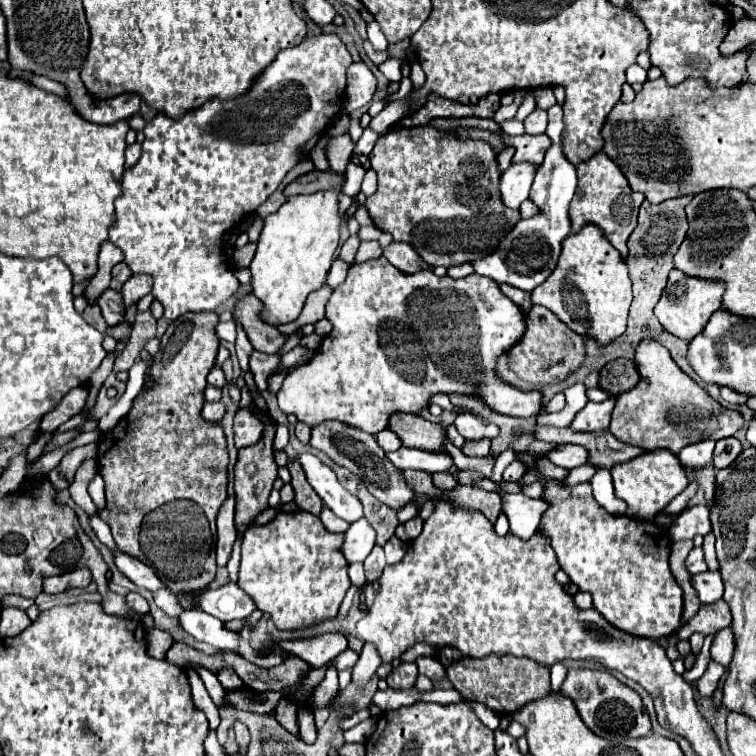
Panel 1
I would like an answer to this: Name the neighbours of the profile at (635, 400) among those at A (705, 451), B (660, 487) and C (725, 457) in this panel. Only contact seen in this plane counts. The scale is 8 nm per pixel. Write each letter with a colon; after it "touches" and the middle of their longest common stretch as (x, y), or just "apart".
A: touches (696, 442)
B: touches (663, 449)
C: touches (724, 438)

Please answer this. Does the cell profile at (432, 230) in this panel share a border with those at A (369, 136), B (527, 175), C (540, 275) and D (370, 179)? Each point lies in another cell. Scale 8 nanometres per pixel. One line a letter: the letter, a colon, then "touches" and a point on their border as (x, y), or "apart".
A: touches (374, 145)
B: touches (499, 195)
C: touches (498, 245)
D: touches (377, 182)

